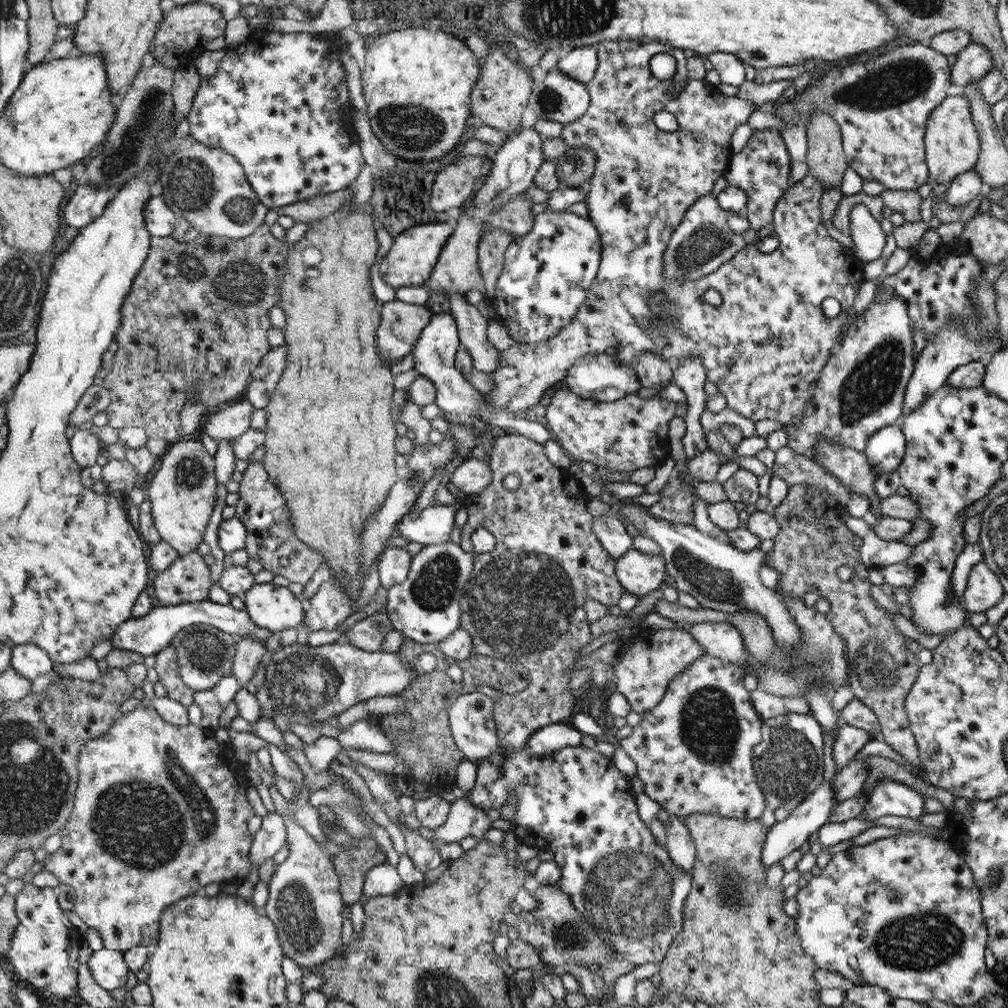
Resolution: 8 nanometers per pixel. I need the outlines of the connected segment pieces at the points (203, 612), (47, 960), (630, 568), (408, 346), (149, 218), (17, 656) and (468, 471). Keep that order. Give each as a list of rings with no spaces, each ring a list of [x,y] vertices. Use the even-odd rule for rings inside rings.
[[[208,598],[192,603],[177,604],[176,606],[154,605],[153,609],[143,617],[133,616],[116,631],[113,638],[115,648],[139,652],[142,657],[157,655],[163,648],[168,647],[174,636],[185,626],[204,623],[215,626],[230,635],[255,636],[267,641],[273,632],[256,626],[245,610],[234,610],[233,606],[222,605],[210,601]]]
[[[30,879],[21,893],[17,895],[17,906],[22,924],[16,932],[11,953],[8,955],[16,972],[21,975],[22,979],[30,981],[38,989],[48,990],[68,1002],[80,1000],[80,950],[82,950],[85,934],[80,933],[80,930],[68,918],[64,908],[60,906],[58,889],[36,886]]]
[[[633,547],[618,559],[617,571],[623,589],[640,599],[652,591],[655,592],[662,585],[667,575],[666,558],[663,553],[651,555]]]
[[[398,299],[380,304],[380,313],[378,349],[383,360],[392,366],[413,351],[415,342],[434,313],[426,305]]]
[[[163,195],[150,198],[144,208],[144,215],[147,230],[152,237],[170,237],[174,230],[176,214],[167,205]]]
[[[30,642],[15,648],[13,667],[26,678],[34,680],[44,676],[44,674],[52,673],[54,671],[54,660],[42,646]]]
[[[467,458],[452,474],[451,482],[467,496],[481,493],[494,481],[490,463],[476,458]]]

